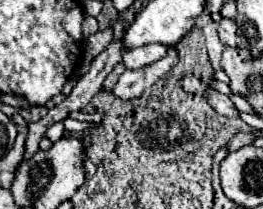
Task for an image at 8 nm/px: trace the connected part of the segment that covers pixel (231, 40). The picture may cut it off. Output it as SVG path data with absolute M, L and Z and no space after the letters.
M222 18L220 20L218 34L220 34L220 40L226 46L236 46L236 30L238 30L238 26L234 24L234 20L230 20L230 18Z

